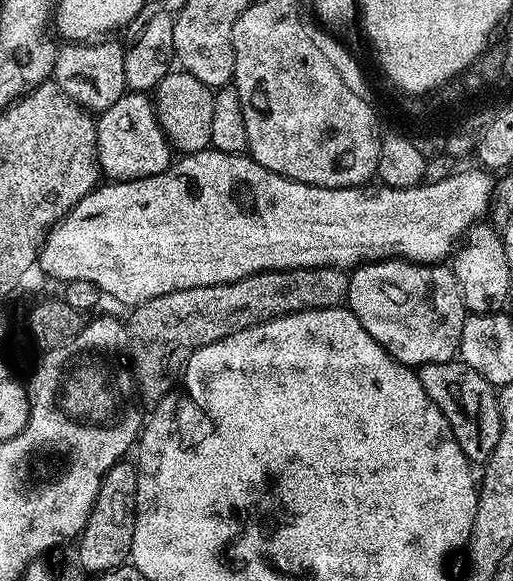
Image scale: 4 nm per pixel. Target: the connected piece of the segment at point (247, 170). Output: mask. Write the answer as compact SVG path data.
M207 149L198 151L194 155L182 155L178 160L171 162L170 167L164 173L144 177L143 179L127 179L125 181L110 181L103 185L95 186L80 202L62 218L58 226L53 227L47 233L46 241L42 244L42 250L38 256L37 266L42 267L46 275L54 279L65 281L92 281L102 290L103 296L115 299L118 303L127 303L127 308L133 309L144 301L152 301L152 297L160 297L164 293L176 293L180 289L192 289L193 287L207 287L208 285L224 285L235 283L249 275L255 275L261 271L287 271L288 269L300 269L301 267L340 267L353 269L361 267L363 263L376 263L384 259L405 259L412 263L437 264L439 261L455 250L456 244L465 236L471 227L479 222L478 219L487 214L491 198L494 194L495 180L489 179L487 172L455 170L452 177L444 177L439 183L421 182L417 187L388 187L385 185L363 185L360 187L313 187L307 183L297 183L294 179L286 179L283 175L272 173L264 169L249 154L224 153Z

